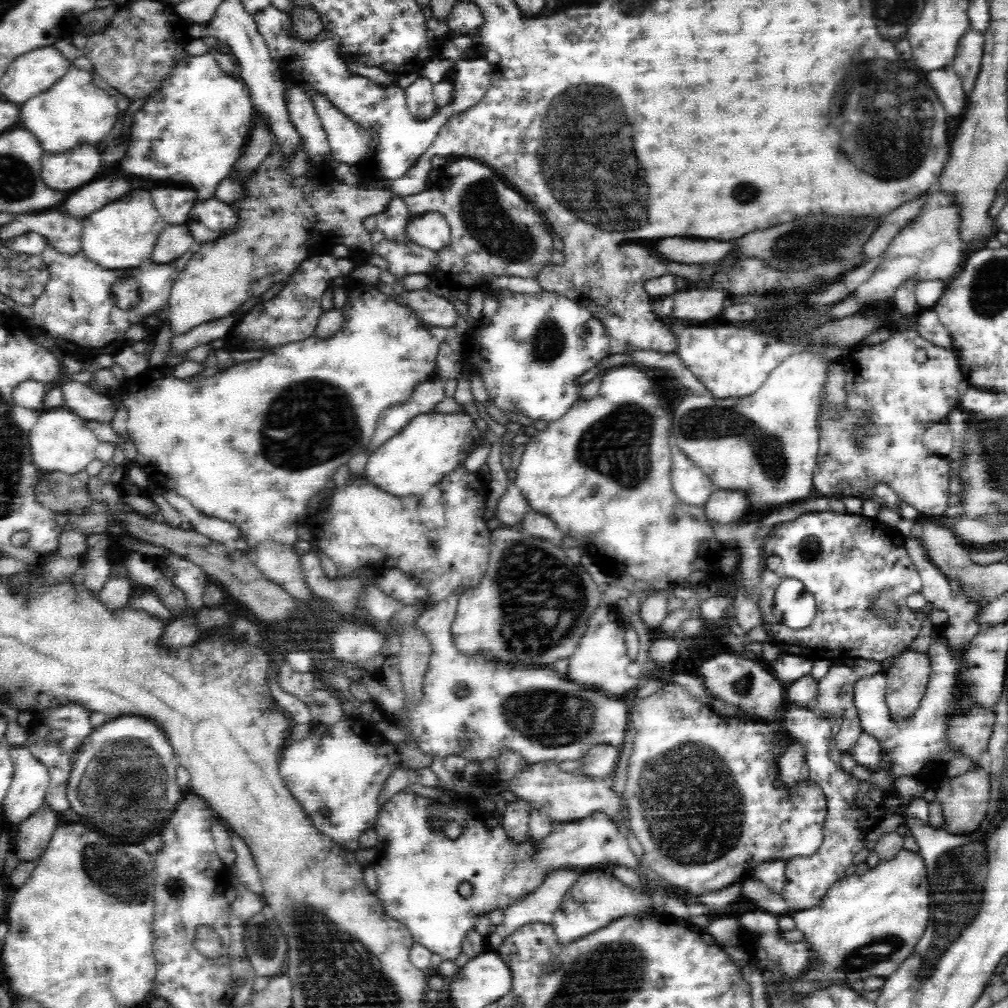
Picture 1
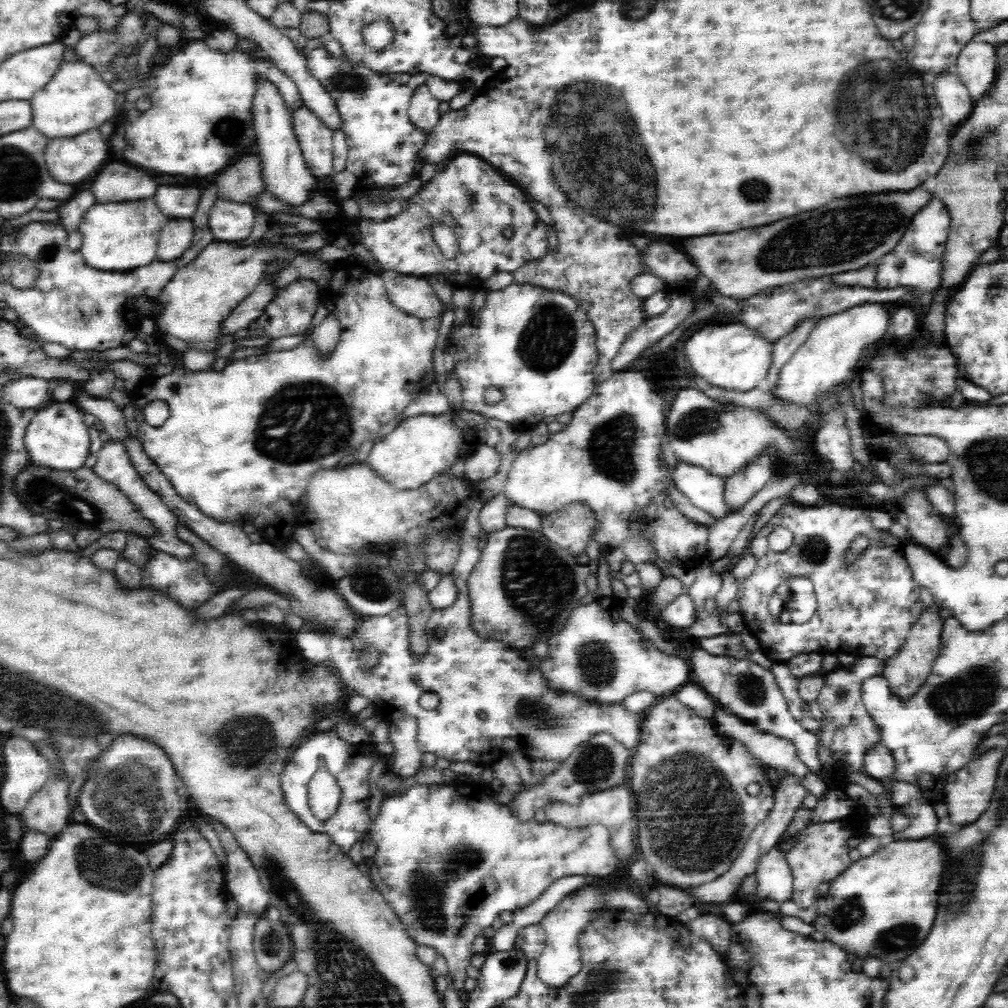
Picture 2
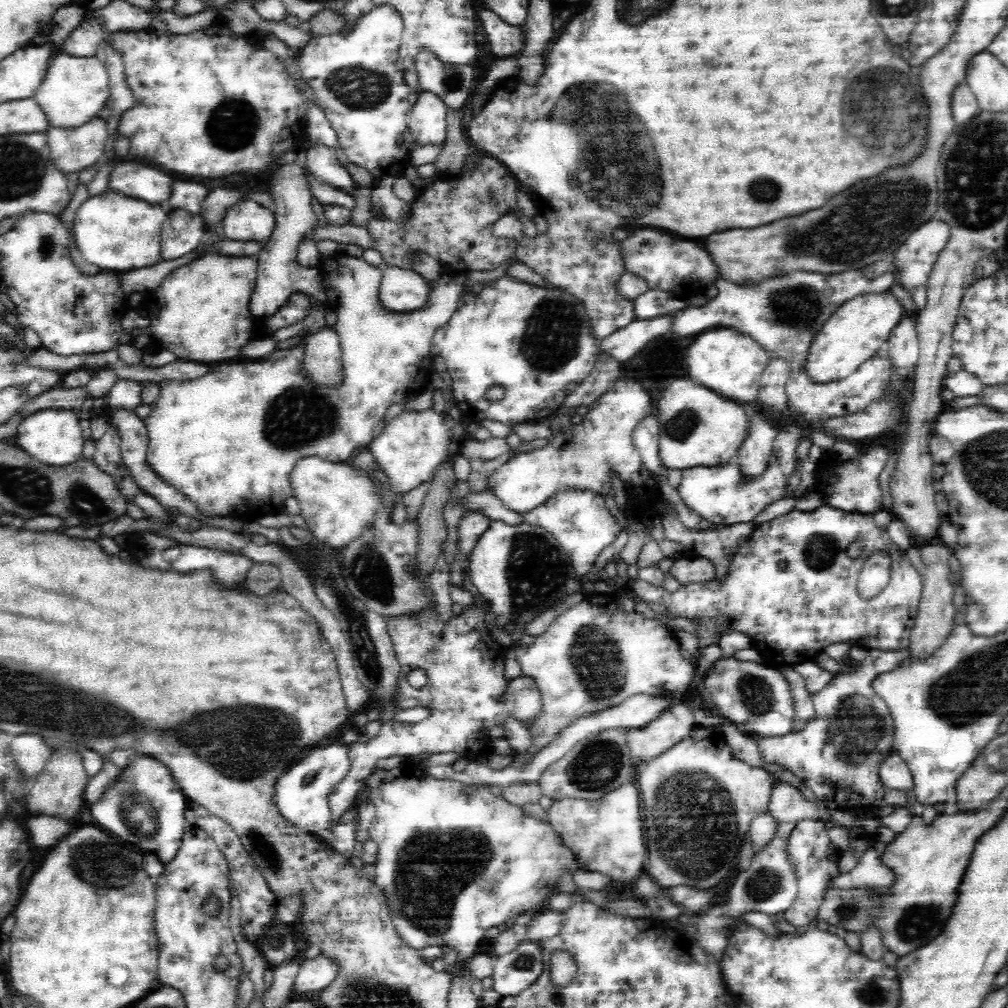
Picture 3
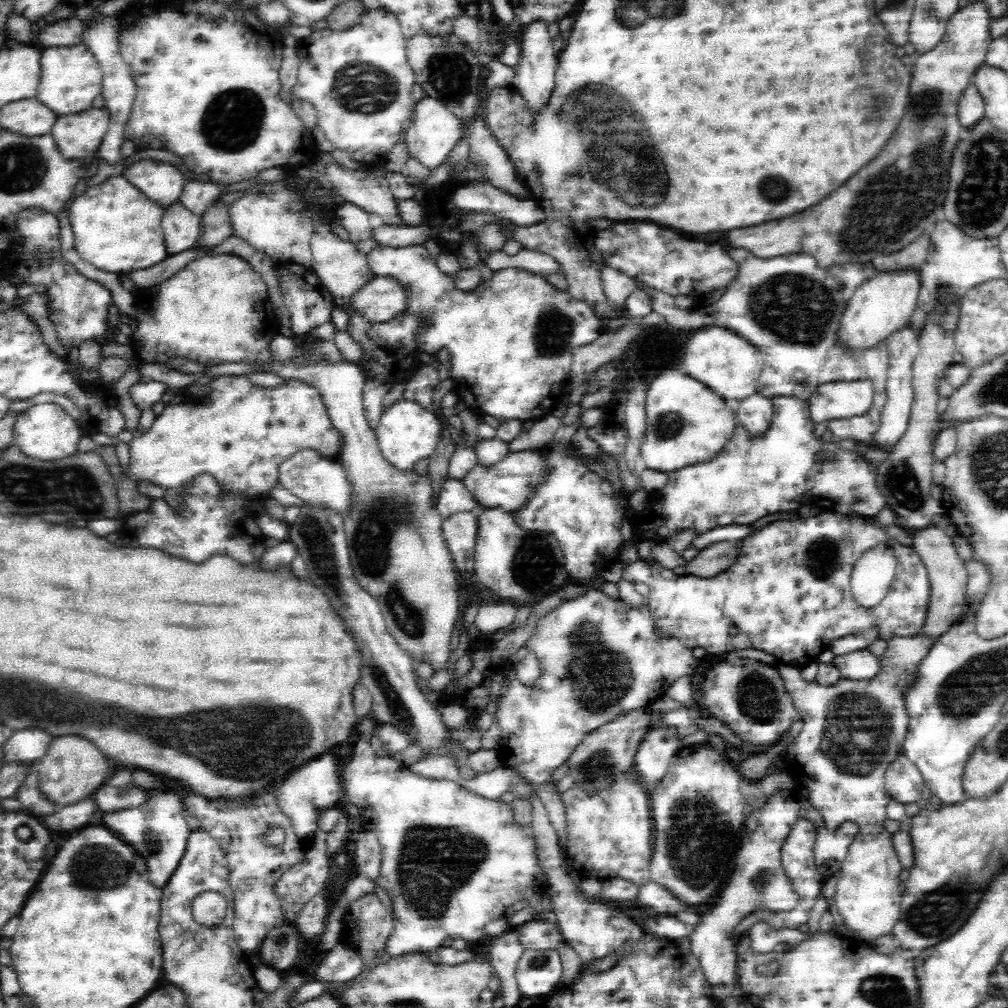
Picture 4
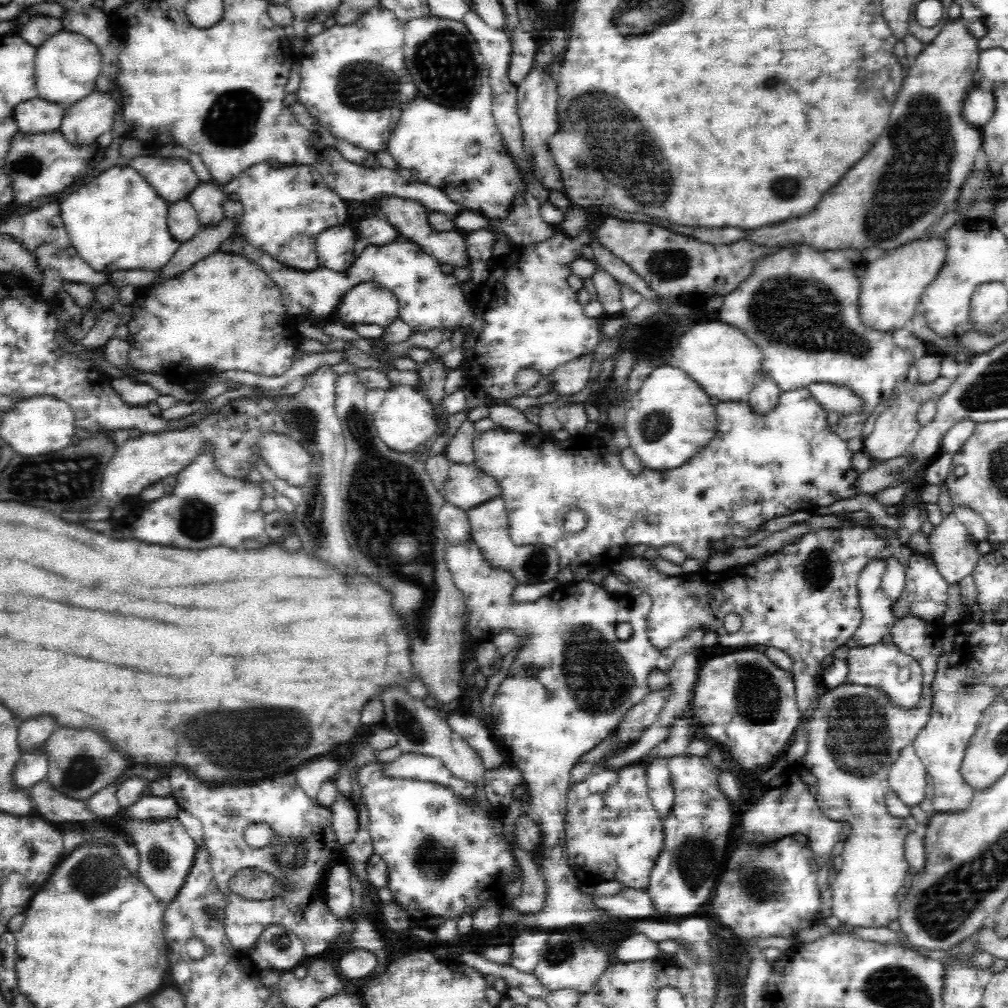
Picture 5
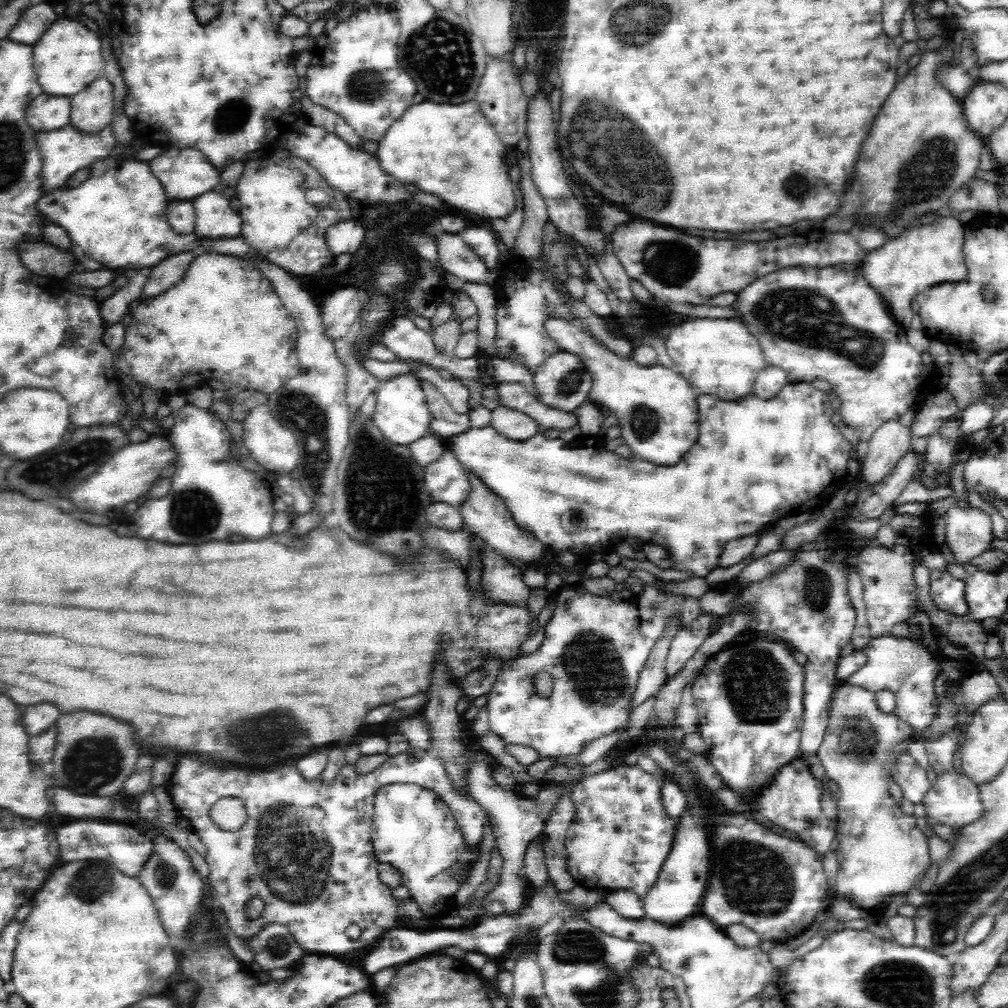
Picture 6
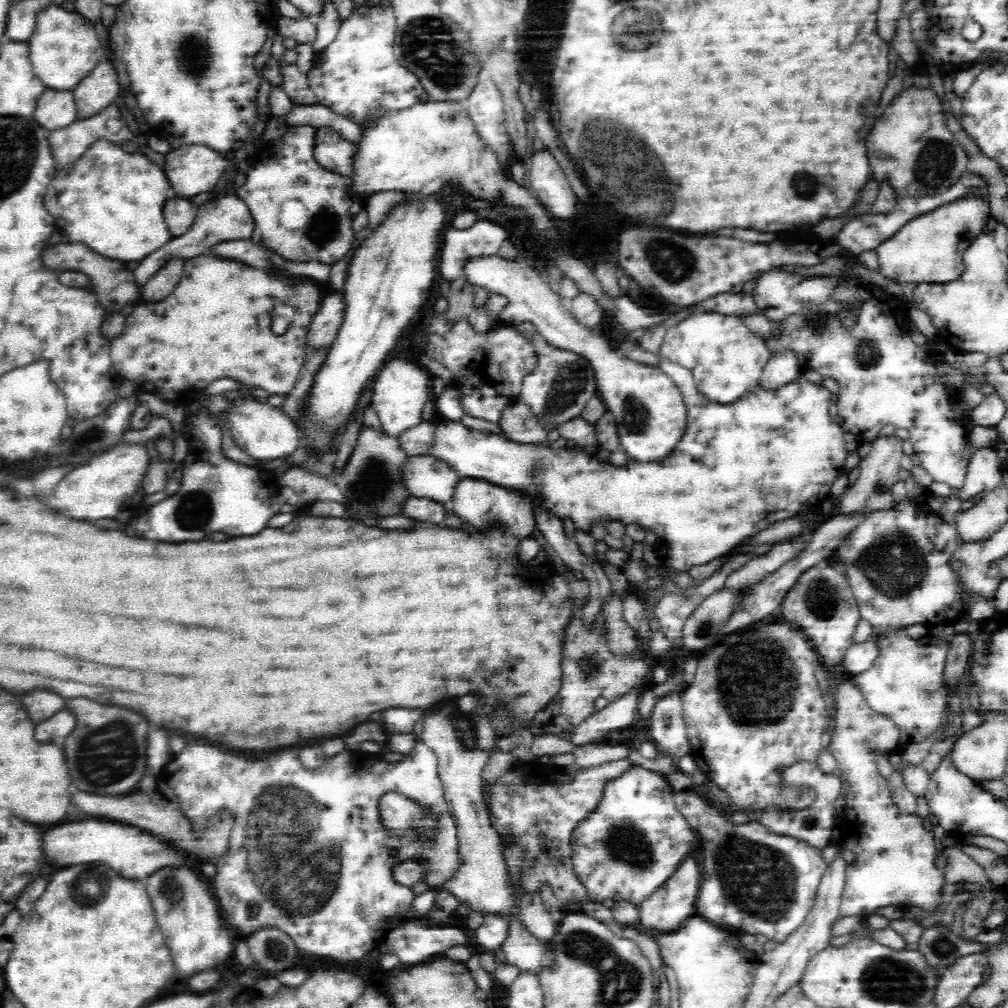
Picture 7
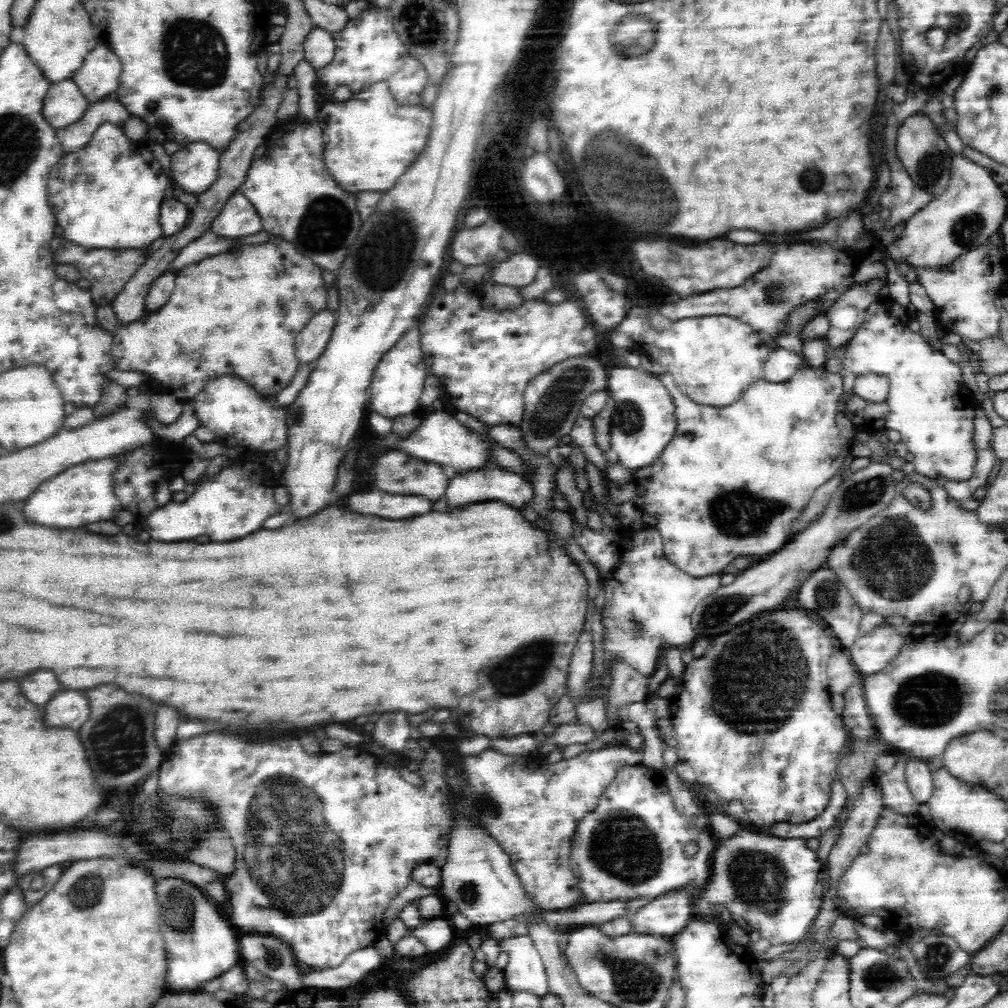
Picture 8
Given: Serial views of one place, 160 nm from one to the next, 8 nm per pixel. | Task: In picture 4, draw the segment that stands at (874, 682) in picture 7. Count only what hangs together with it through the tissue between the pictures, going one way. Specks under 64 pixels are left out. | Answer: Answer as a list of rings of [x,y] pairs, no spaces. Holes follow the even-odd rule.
[[[867,649],[834,656],[830,664],[840,672],[841,678],[848,680],[870,681],[881,671],[881,658]]]

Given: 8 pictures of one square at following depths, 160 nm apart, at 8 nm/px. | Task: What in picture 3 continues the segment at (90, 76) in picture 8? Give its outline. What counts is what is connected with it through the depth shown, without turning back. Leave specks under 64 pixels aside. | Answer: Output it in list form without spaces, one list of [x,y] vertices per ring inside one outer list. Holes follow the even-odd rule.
[[[94,117],[78,128],[49,126],[45,133],[50,161],[62,173],[79,173],[104,160],[104,144],[109,132],[107,122],[100,117]]]

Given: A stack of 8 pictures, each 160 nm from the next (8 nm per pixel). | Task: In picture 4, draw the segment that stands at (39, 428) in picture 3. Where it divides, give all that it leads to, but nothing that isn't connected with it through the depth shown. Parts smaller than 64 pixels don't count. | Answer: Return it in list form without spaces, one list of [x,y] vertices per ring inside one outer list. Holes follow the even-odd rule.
[[[52,403],[31,405],[17,418],[13,430],[16,446],[26,456],[38,460],[60,460],[74,455],[83,435],[83,429],[65,408]]]

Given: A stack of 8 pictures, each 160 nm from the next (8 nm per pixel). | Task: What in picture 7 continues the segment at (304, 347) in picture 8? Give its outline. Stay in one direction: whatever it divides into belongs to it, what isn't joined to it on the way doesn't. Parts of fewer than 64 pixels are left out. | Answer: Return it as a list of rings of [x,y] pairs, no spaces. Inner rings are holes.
[[[342,291],[325,292],[318,312],[308,326],[307,344],[310,347],[330,347],[343,323],[345,303]]]

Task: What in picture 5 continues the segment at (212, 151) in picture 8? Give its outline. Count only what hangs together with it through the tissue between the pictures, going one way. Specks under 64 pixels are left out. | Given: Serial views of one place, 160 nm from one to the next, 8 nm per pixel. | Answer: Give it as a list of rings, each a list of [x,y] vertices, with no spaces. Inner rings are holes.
[[[138,156],[129,162],[129,167],[146,176],[158,196],[170,204],[187,199],[200,183],[192,166],[182,158]]]

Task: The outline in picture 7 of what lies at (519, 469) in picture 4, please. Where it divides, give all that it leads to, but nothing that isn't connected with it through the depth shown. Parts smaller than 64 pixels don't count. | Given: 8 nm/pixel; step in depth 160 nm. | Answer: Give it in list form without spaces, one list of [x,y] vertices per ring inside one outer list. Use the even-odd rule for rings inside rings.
[[[430,454],[410,456],[399,474],[404,474],[404,484],[412,497],[427,498],[439,503],[450,504],[453,500],[456,485],[462,479],[459,474],[442,459]]]

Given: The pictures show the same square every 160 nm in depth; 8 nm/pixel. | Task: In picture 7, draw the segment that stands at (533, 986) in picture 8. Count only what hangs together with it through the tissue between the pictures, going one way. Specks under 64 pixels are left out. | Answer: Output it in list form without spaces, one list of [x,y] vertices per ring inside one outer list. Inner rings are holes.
[[[520,919],[507,920],[508,930],[501,946],[506,962],[519,968],[521,972],[538,974],[545,948],[543,944],[526,928]]]

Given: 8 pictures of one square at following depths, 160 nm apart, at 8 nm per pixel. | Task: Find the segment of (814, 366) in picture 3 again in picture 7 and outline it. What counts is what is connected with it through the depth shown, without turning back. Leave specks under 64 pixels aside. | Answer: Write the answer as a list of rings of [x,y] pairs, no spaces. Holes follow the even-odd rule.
[[[977,194],[952,201],[932,212],[915,217],[892,238],[875,248],[877,271],[898,284],[946,284],[962,276],[963,254],[973,240],[986,228],[991,216],[989,202]]]

